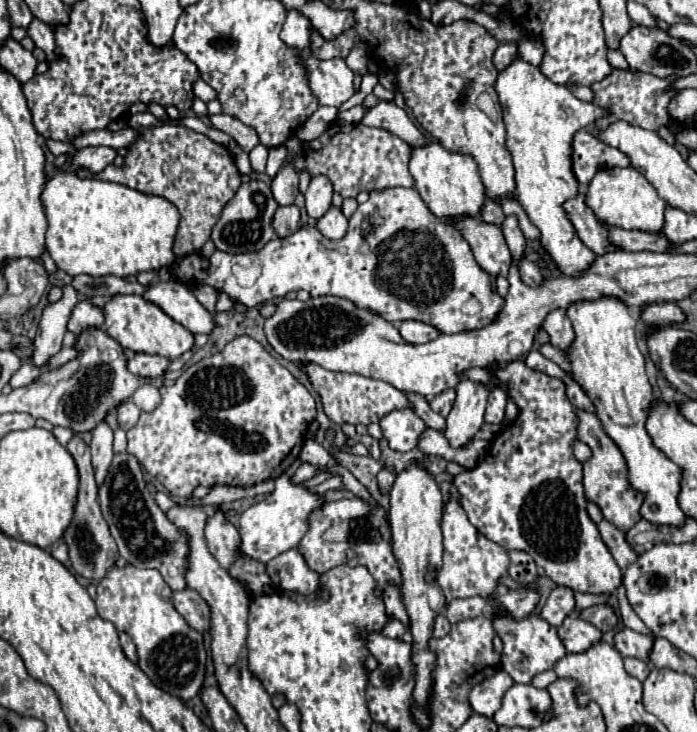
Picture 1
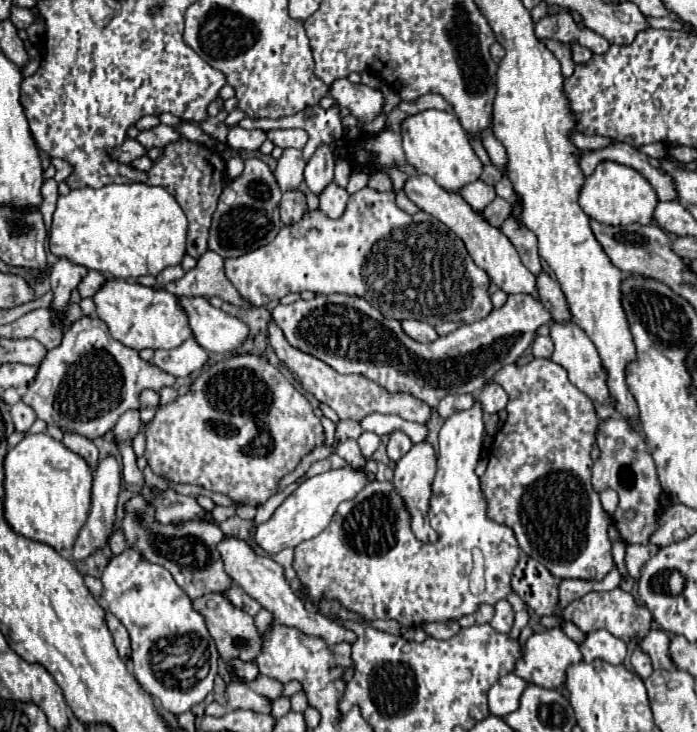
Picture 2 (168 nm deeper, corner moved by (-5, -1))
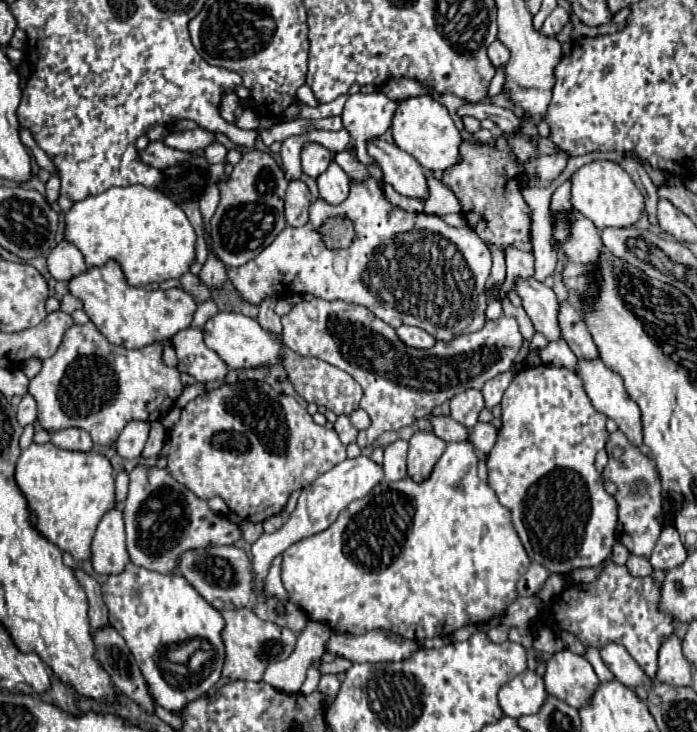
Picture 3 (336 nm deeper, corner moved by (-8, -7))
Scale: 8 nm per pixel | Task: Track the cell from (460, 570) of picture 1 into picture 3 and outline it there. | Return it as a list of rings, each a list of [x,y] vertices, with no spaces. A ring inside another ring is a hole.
[[[470,439],[458,441],[458,443],[448,443],[444,455],[438,459],[428,481],[424,481],[424,483],[414,483],[410,479],[400,479],[396,483],[382,481],[364,499],[350,503],[326,531],[312,535],[310,539],[304,539],[302,543],[296,543],[294,547],[290,547],[290,551],[284,551],[282,583],[290,595],[290,601],[296,603],[298,607],[302,607],[302,611],[306,611],[310,615],[310,619],[324,621],[334,631],[362,635],[372,629],[386,629],[386,631],[394,631],[406,639],[414,639],[414,641],[422,641],[426,637],[436,637],[436,635],[450,637],[462,625],[476,625],[476,623],[482,623],[482,621],[502,615],[506,611],[506,607],[518,597],[516,581],[520,579],[520,575],[524,575],[526,567],[530,565],[530,559],[512,527],[510,511],[506,511],[498,503],[498,497],[488,487],[488,483],[476,475],[476,465],[478,465],[478,457],[474,453],[474,445]],[[296,581],[300,581],[300,585],[304,585],[304,591],[314,591],[314,593],[296,593]]]

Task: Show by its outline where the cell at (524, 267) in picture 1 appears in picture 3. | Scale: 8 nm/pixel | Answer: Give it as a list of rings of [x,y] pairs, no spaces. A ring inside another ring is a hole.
[[[570,301],[560,303],[558,323],[560,323],[562,339],[568,343],[568,347],[574,351],[576,357],[592,359],[594,355],[598,355],[598,349],[596,349],[594,339],[592,339],[588,327],[584,323],[582,313]]]

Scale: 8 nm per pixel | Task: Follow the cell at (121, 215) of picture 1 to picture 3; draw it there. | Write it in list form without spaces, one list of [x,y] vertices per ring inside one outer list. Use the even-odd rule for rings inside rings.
[[[142,185],[112,187],[74,203],[64,215],[64,239],[80,249],[88,267],[102,267],[114,259],[134,287],[188,273],[196,247],[196,233],[184,211],[168,195]]]

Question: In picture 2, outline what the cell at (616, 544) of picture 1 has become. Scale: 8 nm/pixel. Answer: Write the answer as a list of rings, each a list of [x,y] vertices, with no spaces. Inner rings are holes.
[[[627,545],[627,555],[625,555],[625,565],[629,575],[637,581],[641,577],[643,565],[659,551],[657,545]]]

